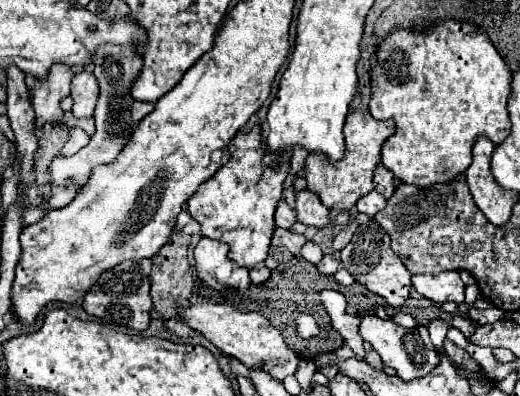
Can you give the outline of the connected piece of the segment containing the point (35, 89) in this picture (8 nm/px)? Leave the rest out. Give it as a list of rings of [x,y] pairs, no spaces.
[[[66,66],[50,68],[50,76],[46,84],[34,80],[32,76],[26,76],[26,86],[30,92],[32,108],[36,112],[38,128],[44,128],[48,122],[54,126],[62,124],[64,110],[60,108],[60,102],[66,96],[70,96],[70,80],[72,80],[72,72]]]

